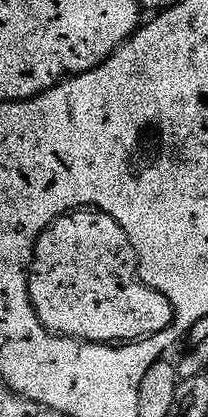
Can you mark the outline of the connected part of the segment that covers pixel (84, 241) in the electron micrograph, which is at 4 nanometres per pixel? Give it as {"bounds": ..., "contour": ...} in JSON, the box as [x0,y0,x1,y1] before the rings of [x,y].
{"bounds":[28,207,171,342],"contour":[[[86,207],[64,214],[40,234],[39,239],[36,241],[36,246],[33,249],[32,259],[29,262],[28,294],[31,297],[32,306],[35,307],[36,314],[43,323],[45,330],[49,332],[60,330],[61,332],[73,333],[77,336],[91,339],[117,337],[120,342],[129,342],[135,336],[139,336],[142,333],[162,331],[162,328],[168,324],[168,319],[171,316],[169,312],[169,298],[156,294],[150,287],[146,287],[143,280],[140,280],[137,255],[135,255],[132,243],[130,243],[130,239],[126,235],[125,229],[108,213]]]}

